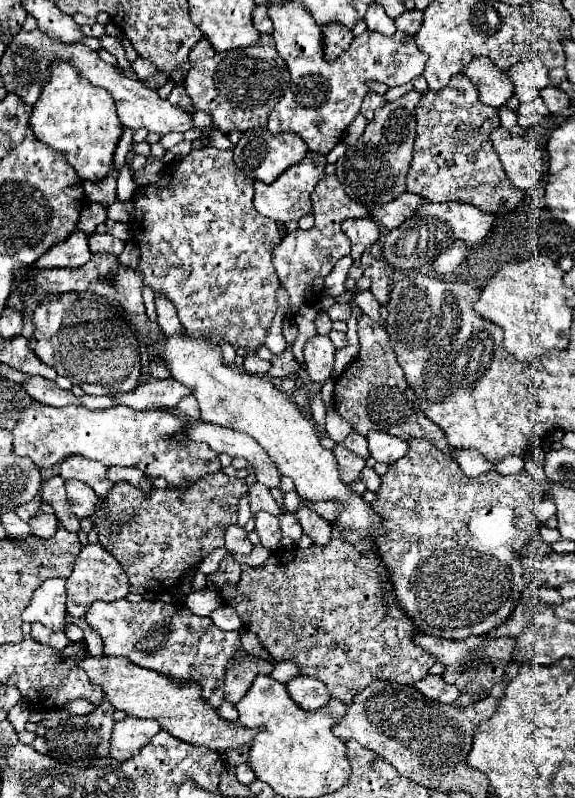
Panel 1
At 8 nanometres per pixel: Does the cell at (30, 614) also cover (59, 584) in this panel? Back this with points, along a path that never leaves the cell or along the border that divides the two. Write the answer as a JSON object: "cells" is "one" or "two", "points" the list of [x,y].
{"cells":"one","points":[[46,599]]}

